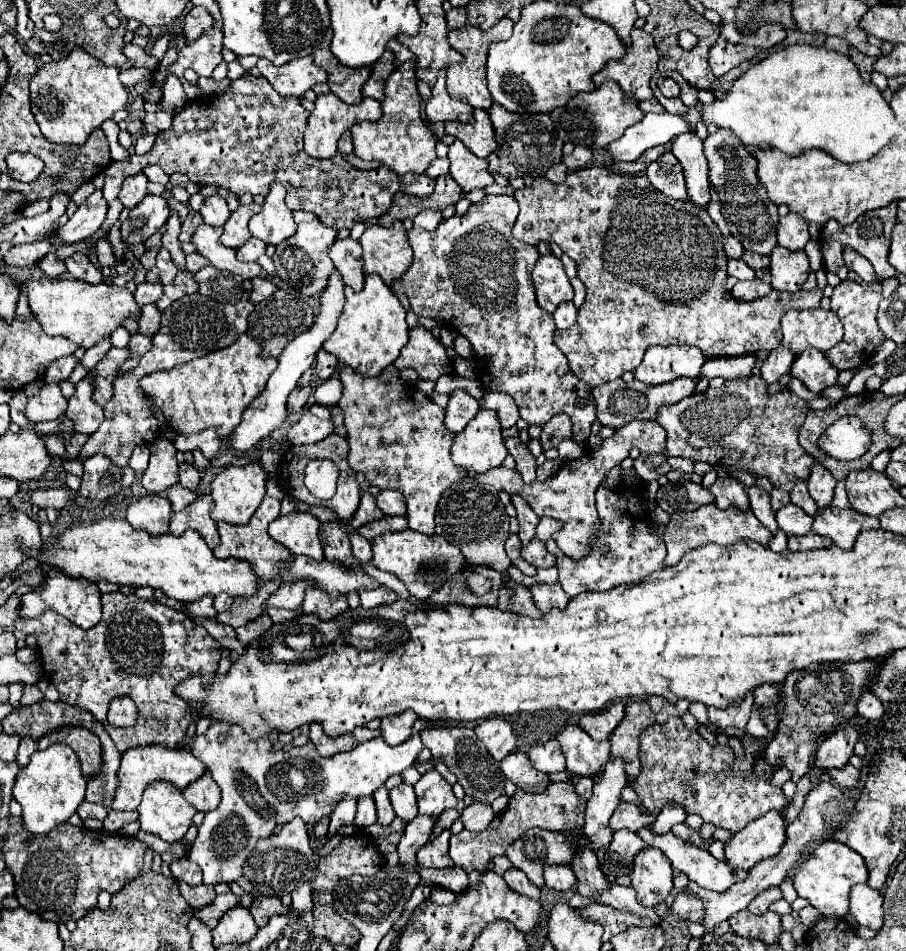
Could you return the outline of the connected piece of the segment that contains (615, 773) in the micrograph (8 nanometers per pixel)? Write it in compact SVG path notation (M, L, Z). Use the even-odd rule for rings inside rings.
M615 757L611 765L605 765L593 785L593 795L587 801L585 811L585 835L593 841L593 849L607 847L613 839L609 819L621 803L621 793L629 785L623 759Z

